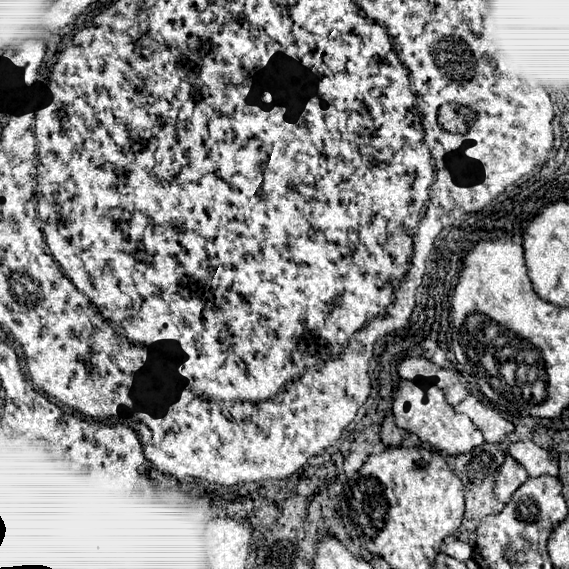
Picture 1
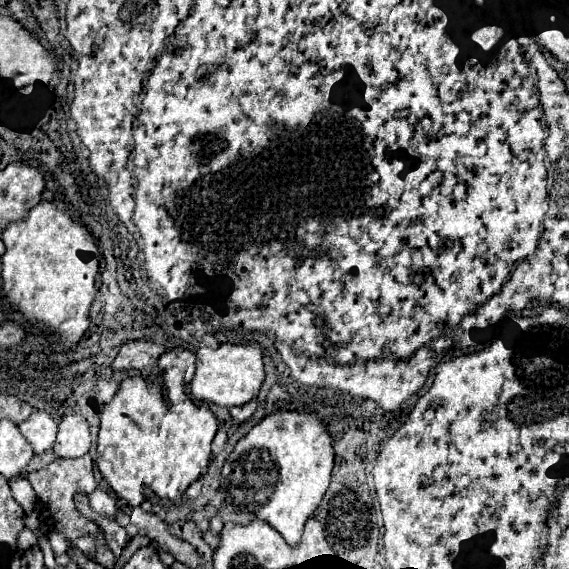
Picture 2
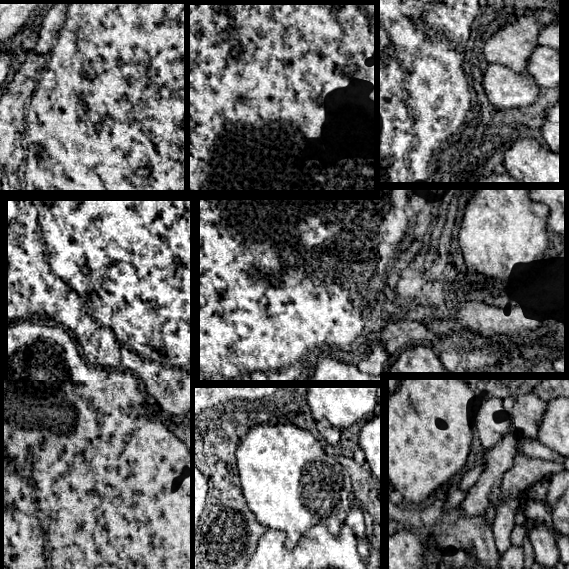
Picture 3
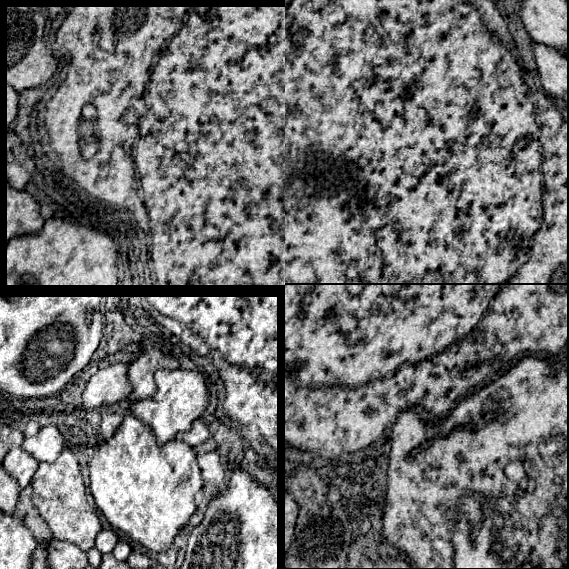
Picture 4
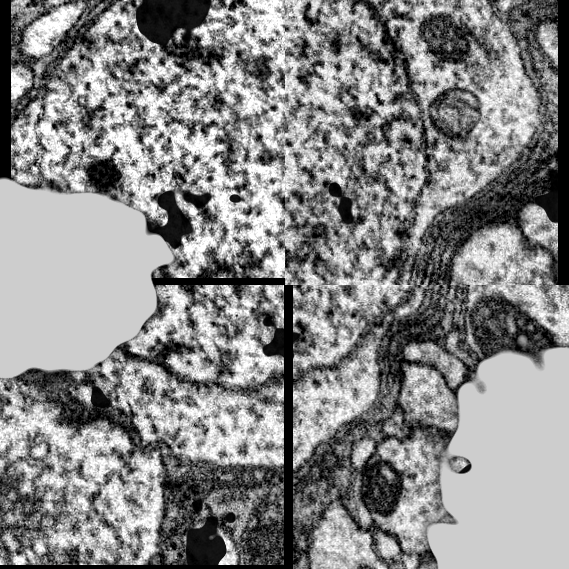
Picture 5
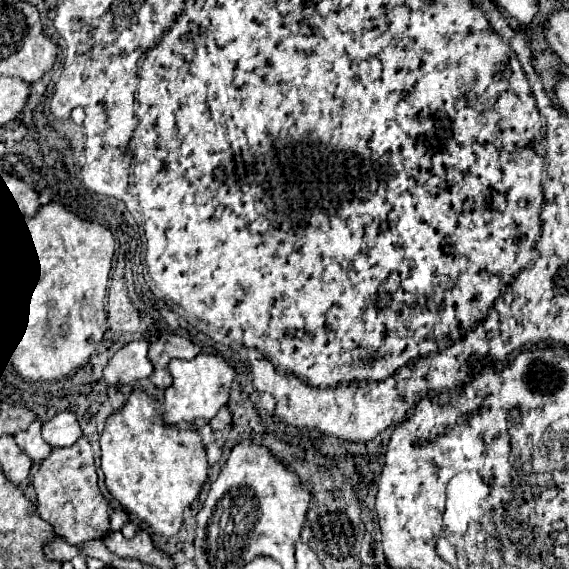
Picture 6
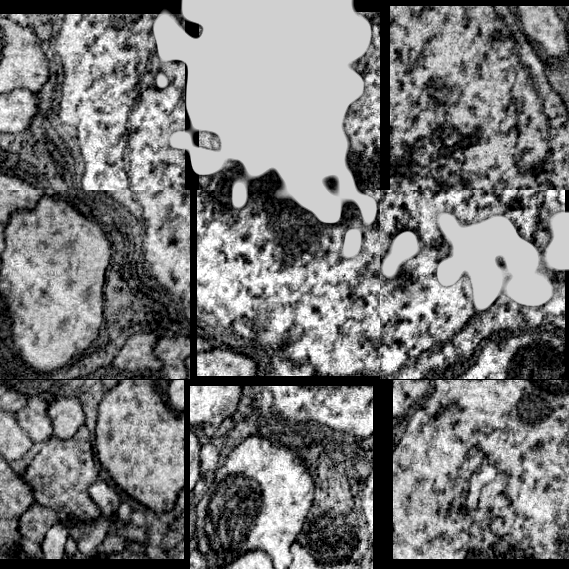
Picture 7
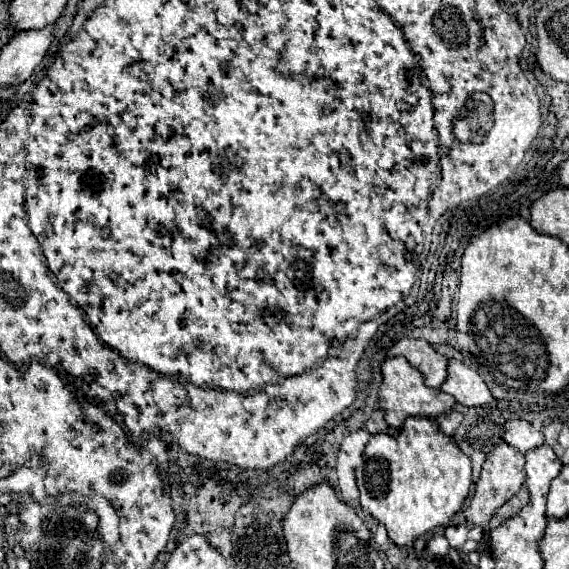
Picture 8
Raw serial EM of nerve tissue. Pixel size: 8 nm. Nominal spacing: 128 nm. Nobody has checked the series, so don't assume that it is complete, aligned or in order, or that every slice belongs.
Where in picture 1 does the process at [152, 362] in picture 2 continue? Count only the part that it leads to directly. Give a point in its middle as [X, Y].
[494, 428]

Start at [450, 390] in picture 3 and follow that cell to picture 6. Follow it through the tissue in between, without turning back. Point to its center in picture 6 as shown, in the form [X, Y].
[156, 472]

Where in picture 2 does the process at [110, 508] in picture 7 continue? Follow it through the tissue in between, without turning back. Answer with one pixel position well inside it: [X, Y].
[105, 504]

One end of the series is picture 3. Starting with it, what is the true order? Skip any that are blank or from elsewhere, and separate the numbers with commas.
3, 2, 7, 6, 4, 8, 5, 1

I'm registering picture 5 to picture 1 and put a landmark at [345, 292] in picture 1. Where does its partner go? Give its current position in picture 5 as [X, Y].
[338, 282]

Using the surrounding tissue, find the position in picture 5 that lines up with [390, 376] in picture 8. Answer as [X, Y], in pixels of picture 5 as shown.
[398, 376]

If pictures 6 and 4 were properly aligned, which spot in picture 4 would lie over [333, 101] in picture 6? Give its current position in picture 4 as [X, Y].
[331, 99]

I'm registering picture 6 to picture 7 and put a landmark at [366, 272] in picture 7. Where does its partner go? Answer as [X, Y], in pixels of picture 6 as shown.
[359, 276]

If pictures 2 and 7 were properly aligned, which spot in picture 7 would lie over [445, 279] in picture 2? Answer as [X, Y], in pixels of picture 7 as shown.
[435, 290]

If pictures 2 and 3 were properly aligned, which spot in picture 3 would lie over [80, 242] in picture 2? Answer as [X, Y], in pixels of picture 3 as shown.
[476, 223]

